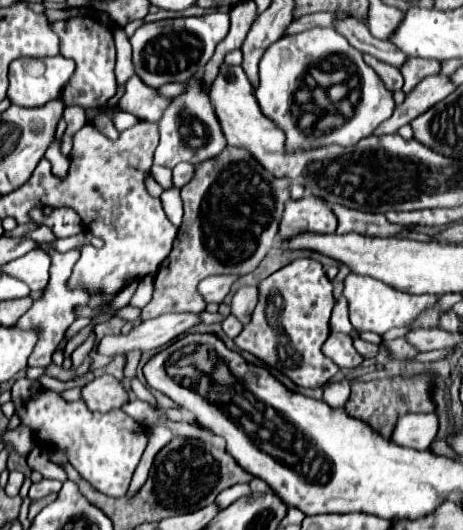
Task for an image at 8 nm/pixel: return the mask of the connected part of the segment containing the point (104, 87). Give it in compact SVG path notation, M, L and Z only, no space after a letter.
M75 17L69 21L55 21L53 31L57 31L61 39L61 55L75 61L77 69L73 79L65 85L61 93L65 105L81 105L81 107L103 107L107 99L117 93L115 83L115 43L111 27L101 25L93 17Z

